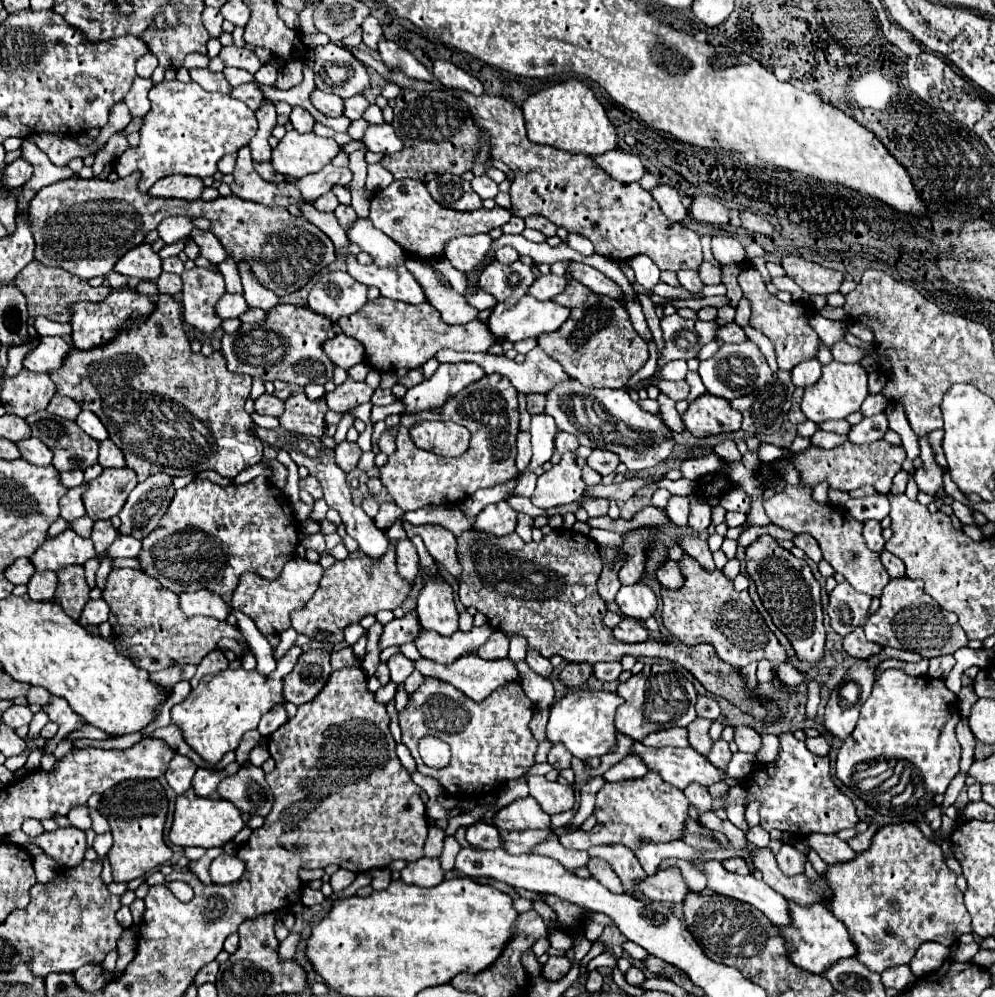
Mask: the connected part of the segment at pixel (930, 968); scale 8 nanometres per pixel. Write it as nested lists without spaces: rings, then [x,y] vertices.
[[[927,942],[927,944],[921,944],[917,954],[913,956],[911,960],[911,970],[917,978],[923,978],[923,976],[929,976],[931,972],[935,972],[937,968],[941,968],[943,960],[949,958],[949,948],[939,944],[939,942]]]

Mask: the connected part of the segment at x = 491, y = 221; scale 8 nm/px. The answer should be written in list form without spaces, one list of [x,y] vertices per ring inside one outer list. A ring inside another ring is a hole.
[[[407,178],[407,180],[395,180],[385,190],[373,194],[369,218],[375,224],[375,228],[391,236],[407,254],[429,260],[441,256],[445,252],[447,242],[457,238],[459,234],[473,236],[473,234],[489,232],[491,228],[501,228],[511,218],[511,212],[499,206],[495,206],[493,210],[479,208],[473,212],[455,212],[439,206],[427,192],[423,182]]]

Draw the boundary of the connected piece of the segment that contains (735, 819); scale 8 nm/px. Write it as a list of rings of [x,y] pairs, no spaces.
[[[731,804],[731,806],[725,808],[725,812],[727,812],[727,818],[729,818],[737,828],[741,828],[743,832],[749,832],[749,824],[747,824],[747,820],[745,820],[745,806]]]

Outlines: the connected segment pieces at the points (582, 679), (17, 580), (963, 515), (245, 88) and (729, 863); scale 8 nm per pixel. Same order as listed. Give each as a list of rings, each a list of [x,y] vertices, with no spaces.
[[[569,662],[565,664],[565,668],[561,670],[559,678],[565,686],[583,686],[589,676],[593,674],[593,666],[585,664],[585,662]]]
[[[21,558],[21,560],[15,560],[11,566],[7,566],[3,576],[7,576],[7,580],[11,584],[27,584],[29,578],[33,576],[33,572],[35,572],[35,568],[29,562],[29,558]]]
[[[953,502],[951,506],[953,506],[953,514],[961,520],[961,524],[975,524],[975,522],[973,522],[973,516],[971,516],[971,510],[969,510],[965,504]]]
[[[251,82],[251,84],[241,84],[241,86],[235,86],[229,94],[231,98],[237,98],[237,100],[243,100],[251,110],[257,110],[261,106],[261,100],[263,100],[263,94],[261,90]]]
[[[727,858],[723,860],[723,866],[729,870],[729,872],[737,872],[737,874],[749,874],[749,866],[743,858]]]

